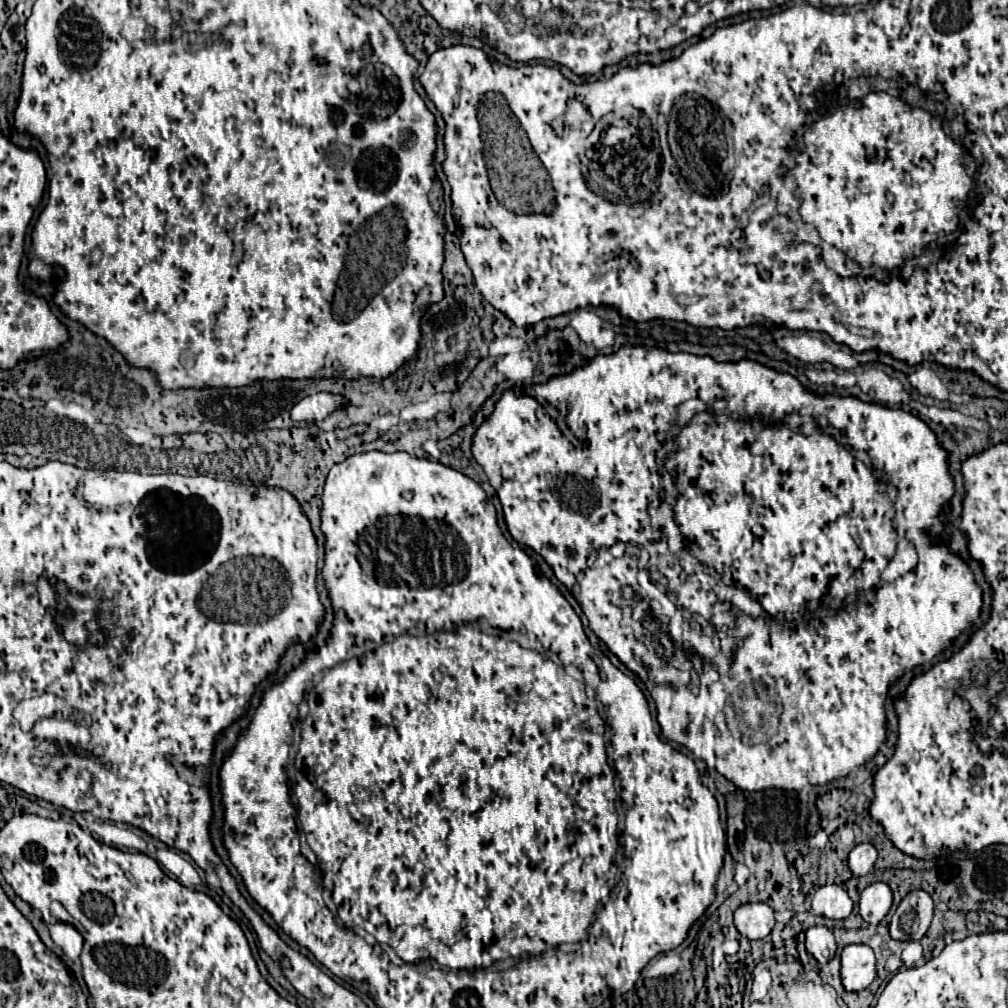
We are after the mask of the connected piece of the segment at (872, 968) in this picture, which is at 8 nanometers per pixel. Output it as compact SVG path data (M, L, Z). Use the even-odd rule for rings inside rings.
M848 945L842 949L842 985L846 991L860 993L876 979L876 959L868 945Z

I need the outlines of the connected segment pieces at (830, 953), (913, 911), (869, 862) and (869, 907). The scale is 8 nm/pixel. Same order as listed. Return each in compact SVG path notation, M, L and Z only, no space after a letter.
M816 925L806 931L806 951L814 955L820 965L826 965L836 955L836 941L828 927Z
M926 891L908 893L890 921L890 937L896 941L920 941L934 915L932 897Z
M862 843L858 847L854 847L848 855L848 867L854 875L864 877L870 873L870 869L876 863L876 849L870 843Z
M872 883L860 895L860 915L866 923L878 925L892 907L892 891L886 883Z

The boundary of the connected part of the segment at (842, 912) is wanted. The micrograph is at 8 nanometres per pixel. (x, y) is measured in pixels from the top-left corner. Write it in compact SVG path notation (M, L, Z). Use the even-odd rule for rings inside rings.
M824 885L812 897L812 913L832 921L842 921L852 913L852 899L838 885Z

